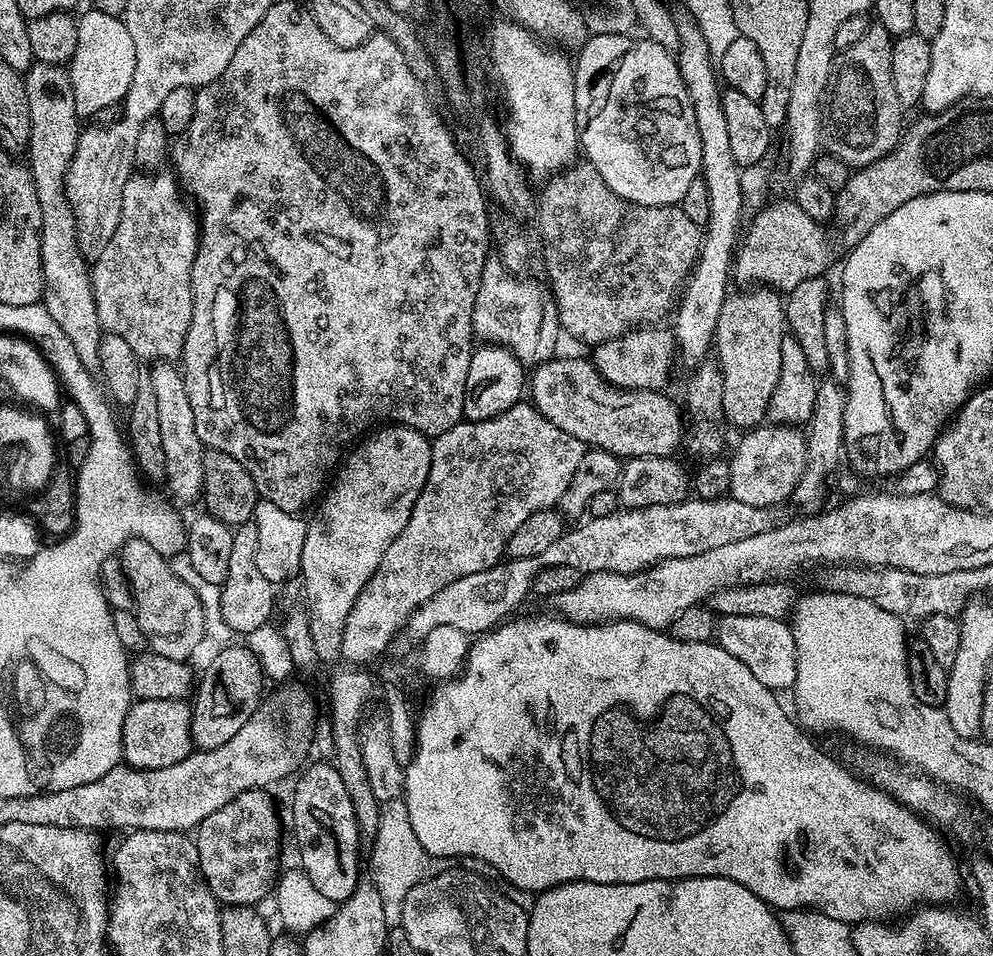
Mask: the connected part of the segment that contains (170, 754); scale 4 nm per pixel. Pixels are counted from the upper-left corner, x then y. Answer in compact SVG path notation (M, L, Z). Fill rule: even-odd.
M137 699L128 707L126 722L122 722L122 760L127 767L141 768L142 770L162 770L162 766L174 766L174 762L182 762L193 752L190 722L192 710L187 699L155 699L144 701Z

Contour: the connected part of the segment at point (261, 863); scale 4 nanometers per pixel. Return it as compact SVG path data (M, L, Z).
M263 788L246 790L238 798L226 802L222 810L214 810L214 814L210 814L194 829L200 873L221 905L256 906L259 905L259 900L273 895L278 883L278 873L281 871L280 816L276 813L276 804L270 793L271 791Z

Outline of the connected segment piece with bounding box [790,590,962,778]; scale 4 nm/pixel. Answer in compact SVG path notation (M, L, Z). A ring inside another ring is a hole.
M823 590L813 593L810 596L801 595L795 601L794 611L790 616L798 662L796 680L790 689L790 695L796 699L795 719L813 733L832 732L837 728L838 731L868 744L864 746L869 749L891 754L909 769L923 775L933 778L958 775L962 741L952 734L950 718L946 718L943 707L935 708L918 702L918 698L914 698L914 689L910 687L909 637L904 636L905 621L882 610L882 606L866 598Z

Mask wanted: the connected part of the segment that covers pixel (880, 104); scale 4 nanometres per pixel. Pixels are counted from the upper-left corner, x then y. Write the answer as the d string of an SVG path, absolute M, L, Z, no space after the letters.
M869 23L866 34L833 59L828 88L820 115L820 143L823 151L842 158L853 169L863 168L887 156L902 135L902 109L890 78L890 50L893 37L882 25Z

